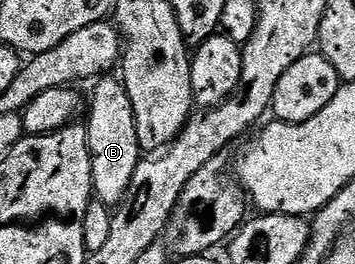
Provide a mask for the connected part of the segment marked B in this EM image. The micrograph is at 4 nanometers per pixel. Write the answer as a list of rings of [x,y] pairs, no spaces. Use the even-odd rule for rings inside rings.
[[[108,75],[98,78],[93,86],[91,101],[87,103],[89,117],[85,121],[85,131],[91,153],[94,196],[105,206],[115,207],[124,199],[143,152],[135,129],[134,106],[131,105],[124,84]]]

